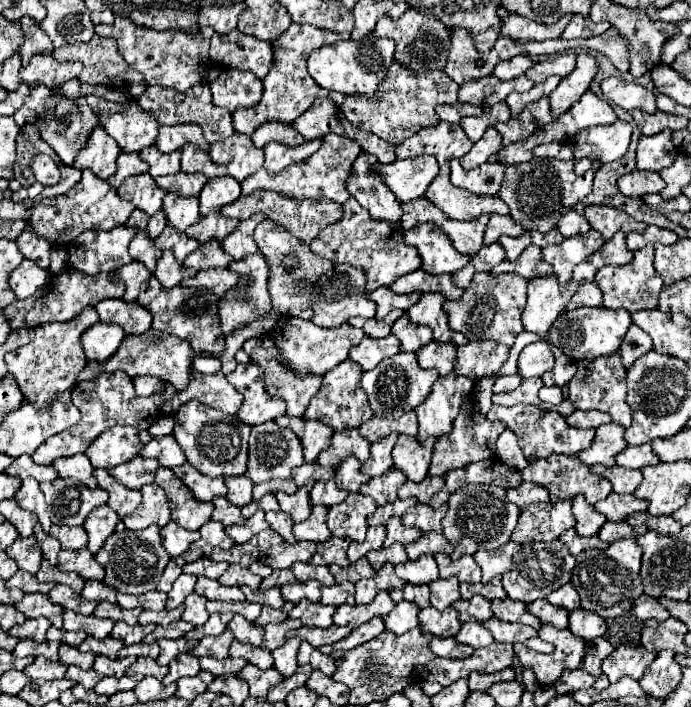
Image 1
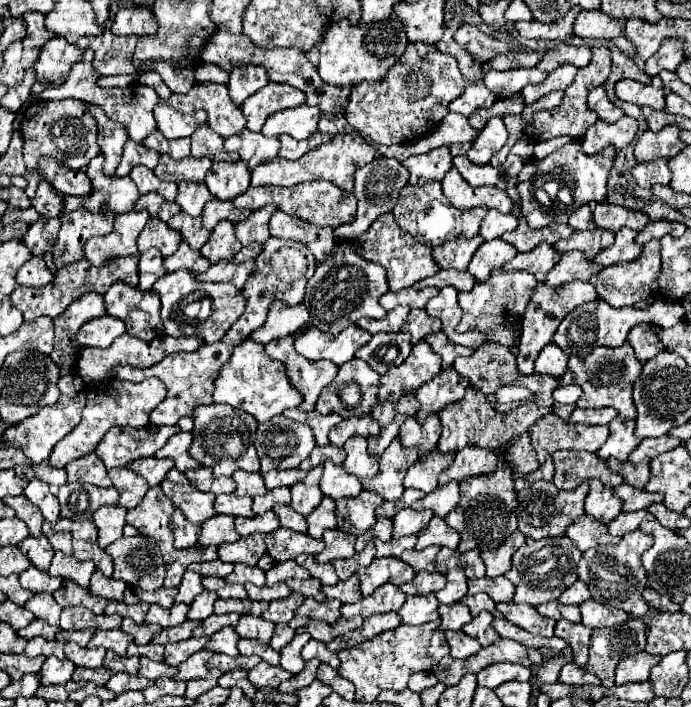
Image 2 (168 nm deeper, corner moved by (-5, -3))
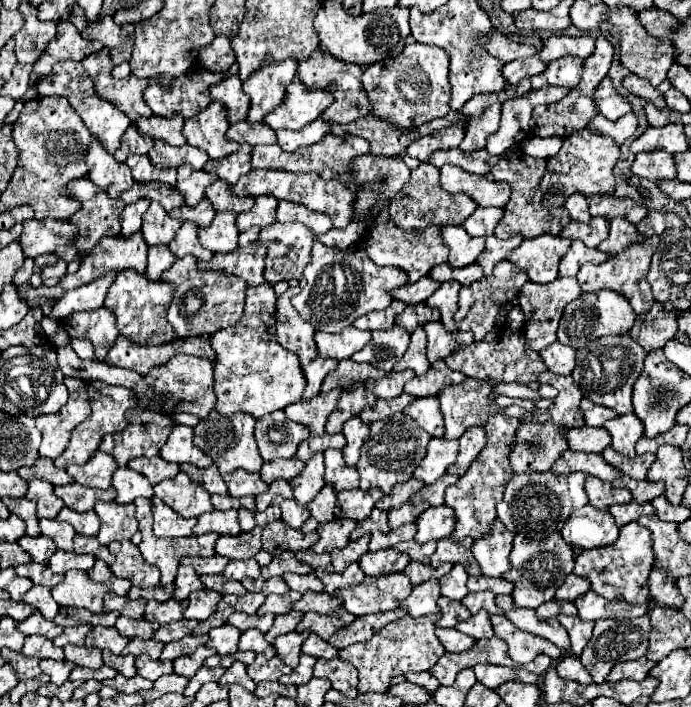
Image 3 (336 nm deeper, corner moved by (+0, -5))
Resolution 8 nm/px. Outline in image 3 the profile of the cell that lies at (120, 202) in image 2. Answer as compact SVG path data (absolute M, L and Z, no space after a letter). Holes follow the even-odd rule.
M92 137L88 149L88 177L94 179L98 187L104 187L110 197L118 197L122 191L132 187L134 179L126 163L116 161L102 145Z

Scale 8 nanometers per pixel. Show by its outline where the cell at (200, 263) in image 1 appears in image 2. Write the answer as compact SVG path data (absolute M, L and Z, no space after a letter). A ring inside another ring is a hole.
M221 221L213 231L209 241L201 247L201 257L205 257L209 263L219 263L219 261L231 261L235 253L243 245L235 239L235 227L229 221Z

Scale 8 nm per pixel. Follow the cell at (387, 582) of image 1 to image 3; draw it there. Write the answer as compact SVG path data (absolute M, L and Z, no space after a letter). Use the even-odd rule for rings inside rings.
M380 549L364 553L364 557L360 557L358 563L366 575L378 577L402 571L410 563L410 557L406 553L400 553L398 549Z

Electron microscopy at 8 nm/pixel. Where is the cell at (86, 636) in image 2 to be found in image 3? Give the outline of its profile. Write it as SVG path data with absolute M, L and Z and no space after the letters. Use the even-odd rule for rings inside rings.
M78 625L78 627L66 627L64 635L66 635L68 643L72 643L72 645L84 645L84 637L86 637L88 631L90 631L88 625Z

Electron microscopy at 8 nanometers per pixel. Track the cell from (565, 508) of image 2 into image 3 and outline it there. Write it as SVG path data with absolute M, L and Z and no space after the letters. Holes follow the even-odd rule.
M514 473L512 481L508 481L504 489L504 499L496 505L498 517L504 521L506 529L512 533L524 533L526 537L546 537L552 529L560 531L570 513L576 507L584 507L588 503L584 479L586 473Z

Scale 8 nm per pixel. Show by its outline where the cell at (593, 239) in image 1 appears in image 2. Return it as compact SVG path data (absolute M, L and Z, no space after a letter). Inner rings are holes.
M597 227L595 231L573 231L573 235L569 239L561 239L553 247L561 255L563 253L569 253L573 249L579 249L579 251L585 253L587 259L593 259L599 251L611 247L613 245L613 239L615 239L613 233L603 231L603 229Z

